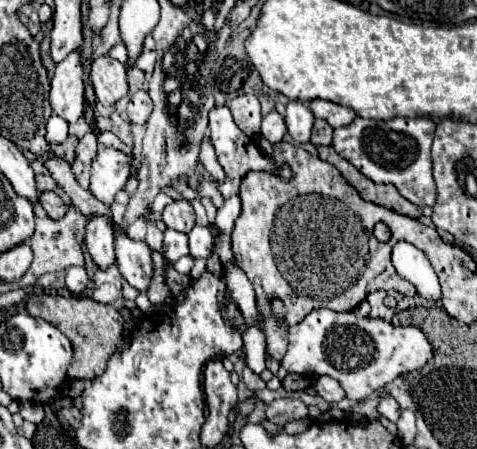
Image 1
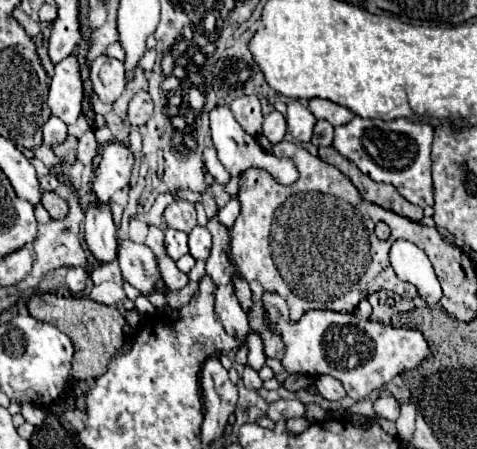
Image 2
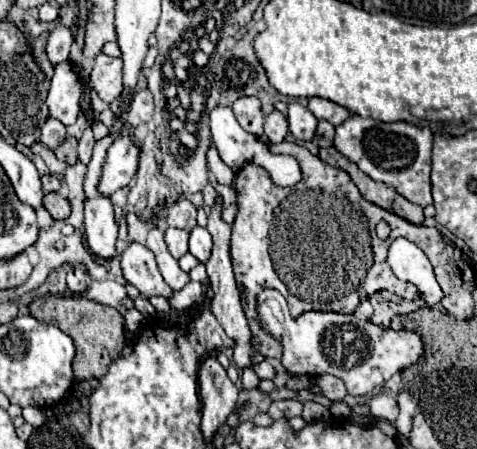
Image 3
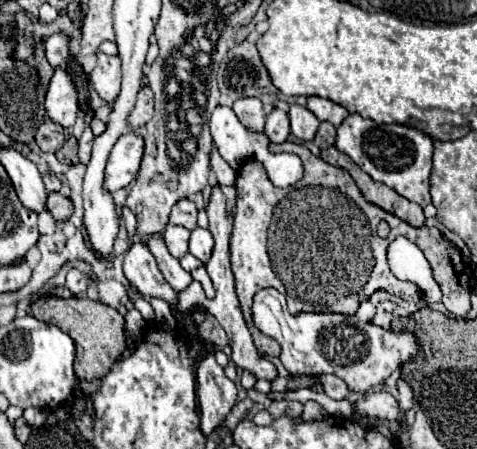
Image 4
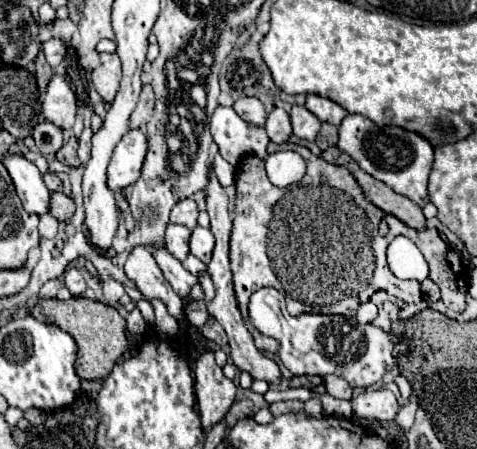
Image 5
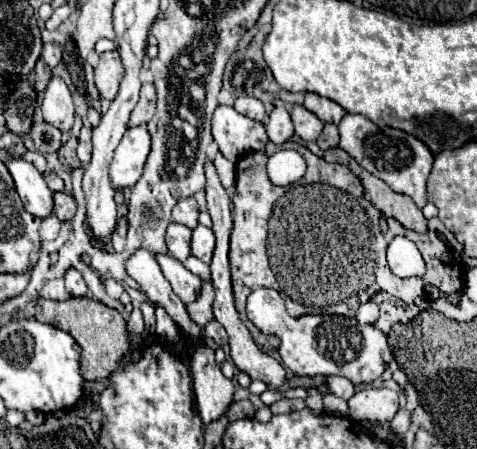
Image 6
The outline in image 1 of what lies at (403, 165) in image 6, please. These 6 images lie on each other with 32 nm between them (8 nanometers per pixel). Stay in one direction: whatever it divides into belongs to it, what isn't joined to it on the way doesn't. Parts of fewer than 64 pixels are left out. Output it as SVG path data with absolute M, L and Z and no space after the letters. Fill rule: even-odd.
M356 116L352 124L334 130L334 150L352 162L372 182L394 184L398 192L412 204L424 208L436 202L436 184L432 178L430 146L436 124L428 118L394 118L394 120L366 120ZM362 136L362 150L360 150Z

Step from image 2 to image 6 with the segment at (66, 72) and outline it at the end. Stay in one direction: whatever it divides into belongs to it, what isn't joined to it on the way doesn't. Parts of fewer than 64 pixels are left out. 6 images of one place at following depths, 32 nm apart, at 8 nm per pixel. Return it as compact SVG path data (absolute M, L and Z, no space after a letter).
M52 78L42 100L42 116L60 132L68 132L74 124L74 102L62 78Z

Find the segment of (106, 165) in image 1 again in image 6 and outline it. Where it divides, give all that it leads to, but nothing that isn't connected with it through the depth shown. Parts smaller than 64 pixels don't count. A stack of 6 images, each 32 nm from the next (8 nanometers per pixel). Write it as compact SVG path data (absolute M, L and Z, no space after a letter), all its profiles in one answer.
M146 126L128 128L122 142L116 148L116 156L110 164L110 178L116 190L132 188L144 170L144 162L150 152L150 132Z

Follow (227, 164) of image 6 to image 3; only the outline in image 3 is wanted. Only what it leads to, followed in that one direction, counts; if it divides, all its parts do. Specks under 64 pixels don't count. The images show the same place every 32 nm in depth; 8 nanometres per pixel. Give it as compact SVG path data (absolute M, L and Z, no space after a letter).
M210 146L210 150L208 150L208 168L210 168L210 172L214 174L214 178L216 178L218 184L226 184L226 186L232 184L234 172L220 160L218 150L216 150L214 146Z

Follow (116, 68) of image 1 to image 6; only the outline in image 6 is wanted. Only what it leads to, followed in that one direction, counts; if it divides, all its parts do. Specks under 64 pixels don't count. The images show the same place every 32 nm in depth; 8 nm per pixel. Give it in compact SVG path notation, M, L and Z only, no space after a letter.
M116 50L100 54L100 64L94 70L94 82L102 98L114 100L120 88L120 80L124 76L124 66L120 54Z

